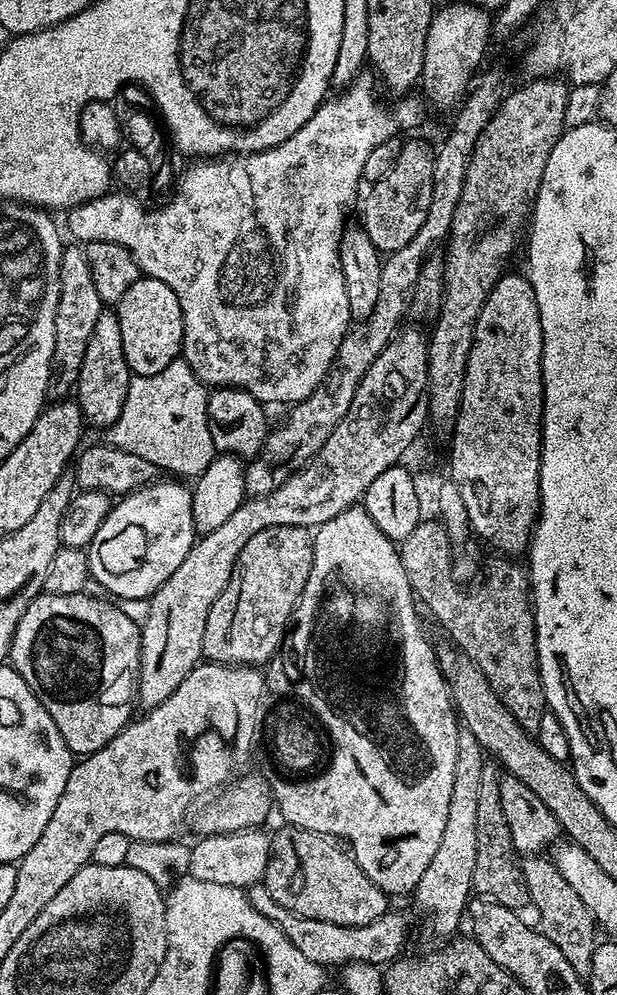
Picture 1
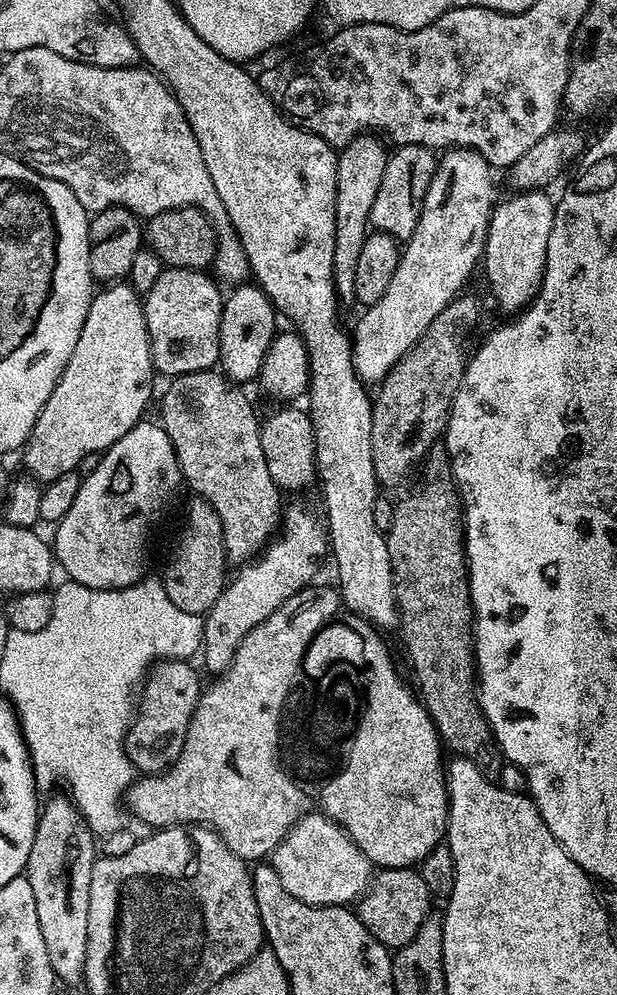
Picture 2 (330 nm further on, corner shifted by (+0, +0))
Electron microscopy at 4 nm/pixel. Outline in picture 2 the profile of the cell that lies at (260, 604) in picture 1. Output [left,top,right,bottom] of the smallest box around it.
[159,371,282,566]

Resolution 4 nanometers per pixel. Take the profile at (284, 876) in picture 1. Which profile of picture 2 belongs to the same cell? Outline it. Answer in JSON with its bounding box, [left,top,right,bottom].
[354,867,434,950]

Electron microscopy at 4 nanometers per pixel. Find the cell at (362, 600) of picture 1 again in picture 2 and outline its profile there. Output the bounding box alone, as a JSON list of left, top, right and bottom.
[319,615,448,869]

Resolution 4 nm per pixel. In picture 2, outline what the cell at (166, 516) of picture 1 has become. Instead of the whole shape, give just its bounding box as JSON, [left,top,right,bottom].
[54,418,182,589]

